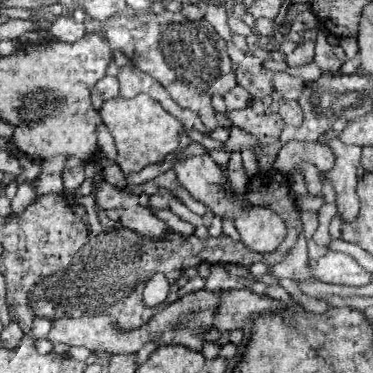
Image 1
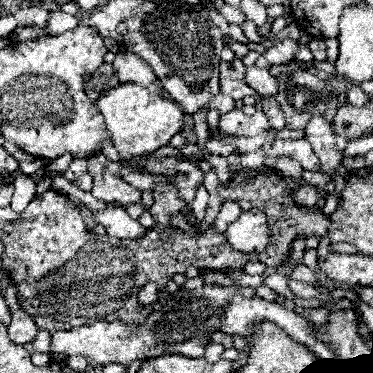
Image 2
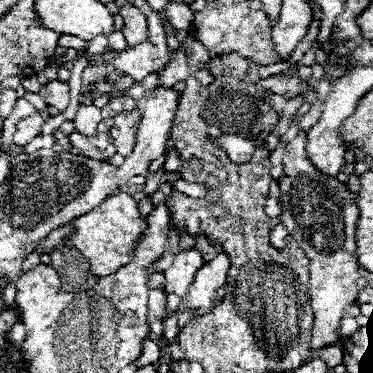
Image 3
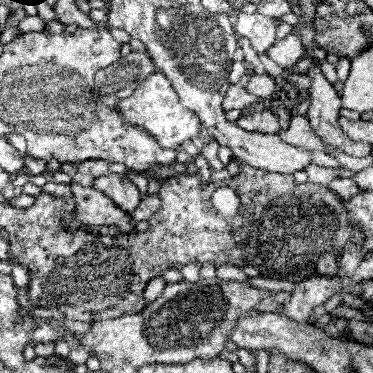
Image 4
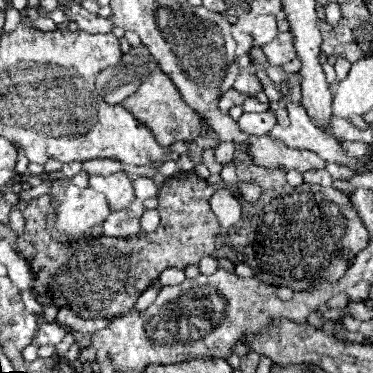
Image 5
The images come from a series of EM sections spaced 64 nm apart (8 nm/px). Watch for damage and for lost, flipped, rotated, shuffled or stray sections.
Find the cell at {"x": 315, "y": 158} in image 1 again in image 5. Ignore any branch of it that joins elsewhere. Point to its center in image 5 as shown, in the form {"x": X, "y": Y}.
{"x": 316, "y": 178}

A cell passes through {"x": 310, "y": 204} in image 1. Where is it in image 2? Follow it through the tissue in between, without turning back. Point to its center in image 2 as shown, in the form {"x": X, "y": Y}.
{"x": 308, "y": 195}

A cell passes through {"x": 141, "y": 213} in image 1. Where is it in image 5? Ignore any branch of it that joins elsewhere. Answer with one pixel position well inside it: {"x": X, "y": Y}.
{"x": 78, "y": 210}

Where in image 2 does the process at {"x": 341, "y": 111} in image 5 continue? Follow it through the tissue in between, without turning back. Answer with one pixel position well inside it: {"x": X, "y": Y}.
{"x": 360, "y": 41}

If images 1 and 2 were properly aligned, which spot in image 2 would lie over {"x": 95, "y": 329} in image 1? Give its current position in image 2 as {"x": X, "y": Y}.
{"x": 91, "y": 339}

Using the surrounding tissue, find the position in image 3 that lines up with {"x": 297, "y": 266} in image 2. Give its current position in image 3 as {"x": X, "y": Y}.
{"x": 278, "y": 97}

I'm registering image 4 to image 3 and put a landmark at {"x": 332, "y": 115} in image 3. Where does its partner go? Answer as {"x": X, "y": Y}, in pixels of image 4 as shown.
{"x": 284, "y": 331}

